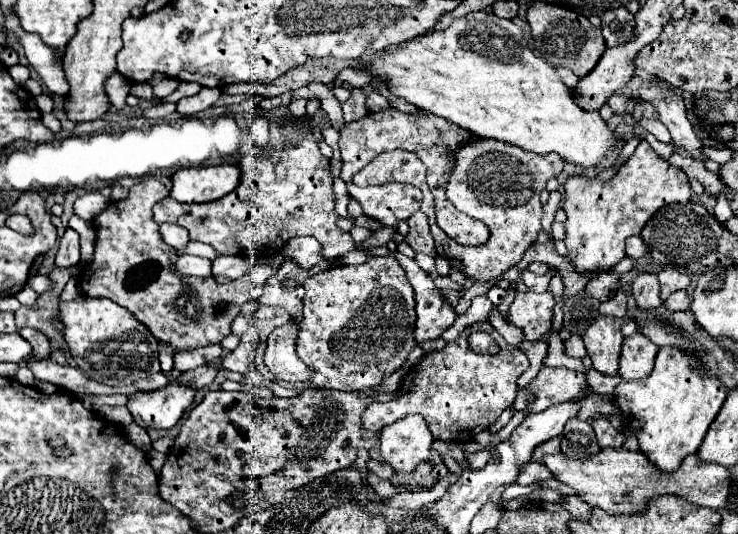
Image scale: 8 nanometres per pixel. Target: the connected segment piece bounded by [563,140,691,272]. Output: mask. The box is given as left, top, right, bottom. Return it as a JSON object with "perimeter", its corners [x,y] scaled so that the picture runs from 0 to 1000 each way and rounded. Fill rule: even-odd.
{"perimeter":[[[869,262],[850,307],[822,341],[795,330],[771,330],[763,345],[768,401],[768,468],[771,487],[785,509],[814,509],[831,502],[847,483],[847,449],[866,438],[874,416],[904,382],[928,382],[936,375],[934,333],[925,318],[909,311],[888,288],[877,262]]]}

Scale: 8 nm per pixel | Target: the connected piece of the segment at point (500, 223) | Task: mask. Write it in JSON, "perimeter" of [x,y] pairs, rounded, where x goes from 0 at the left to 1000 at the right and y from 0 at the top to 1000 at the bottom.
{"perimeter":[[[644,262],[633,266],[619,281],[619,311],[611,322],[611,337],[606,345],[606,371],[625,397],[638,408],[652,412],[663,423],[663,449],[652,461],[625,461],[614,453],[592,421],[589,406],[588,369],[583,354],[576,352],[570,382],[570,397],[579,401],[581,423],[589,446],[592,476],[600,483],[622,483],[630,494],[627,513],[641,521],[641,528],[665,528],[676,513],[687,509],[698,498],[711,468],[725,453],[728,434],[733,431],[733,401],[736,386],[730,363],[738,356],[738,345],[747,333],[755,333],[763,318],[763,296],[757,288],[717,288],[701,273],[690,273],[687,266],[673,262]]]}

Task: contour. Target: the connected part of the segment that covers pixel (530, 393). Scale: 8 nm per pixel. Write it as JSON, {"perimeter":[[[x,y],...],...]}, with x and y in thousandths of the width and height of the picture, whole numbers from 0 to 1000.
{"perimeter":[[[738,685],[711,727],[701,730],[695,768],[711,775],[736,772],[747,757],[776,749],[793,727],[793,715],[793,700],[787,697]]]}

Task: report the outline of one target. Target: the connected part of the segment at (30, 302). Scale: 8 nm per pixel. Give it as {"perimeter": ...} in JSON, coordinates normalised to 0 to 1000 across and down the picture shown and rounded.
{"perimeter":[[[34,534],[31,541],[20,552],[24,564],[35,575],[47,573],[51,554],[39,534]]]}

